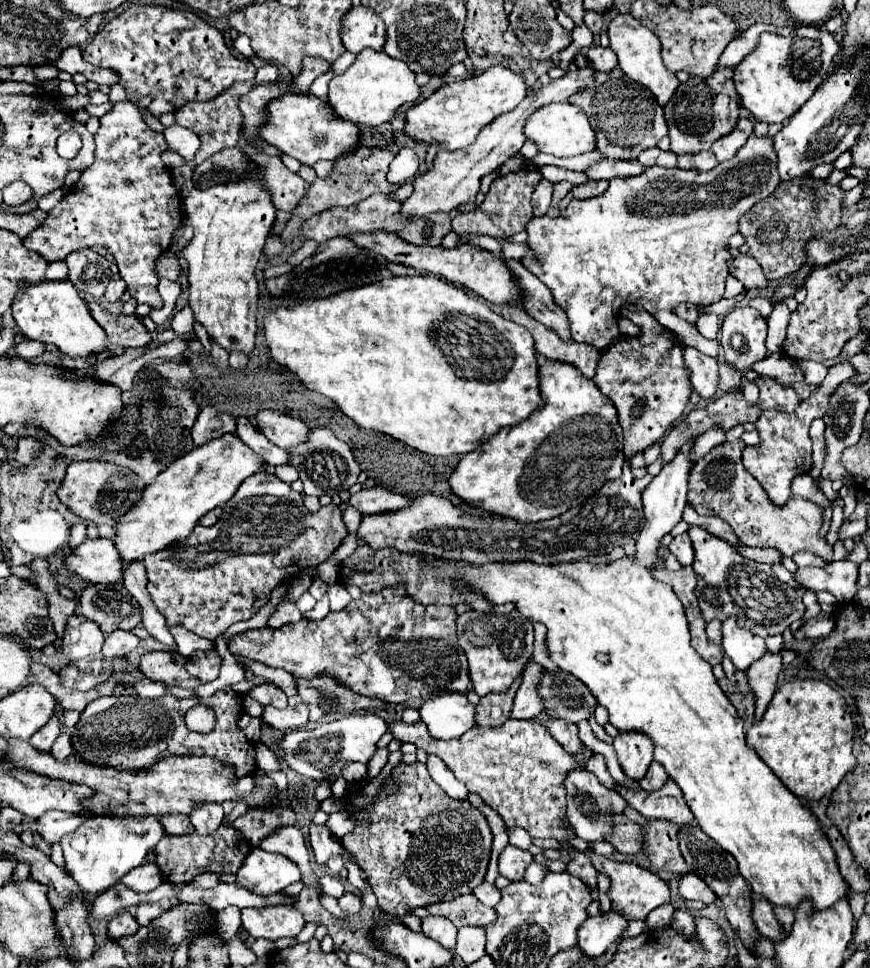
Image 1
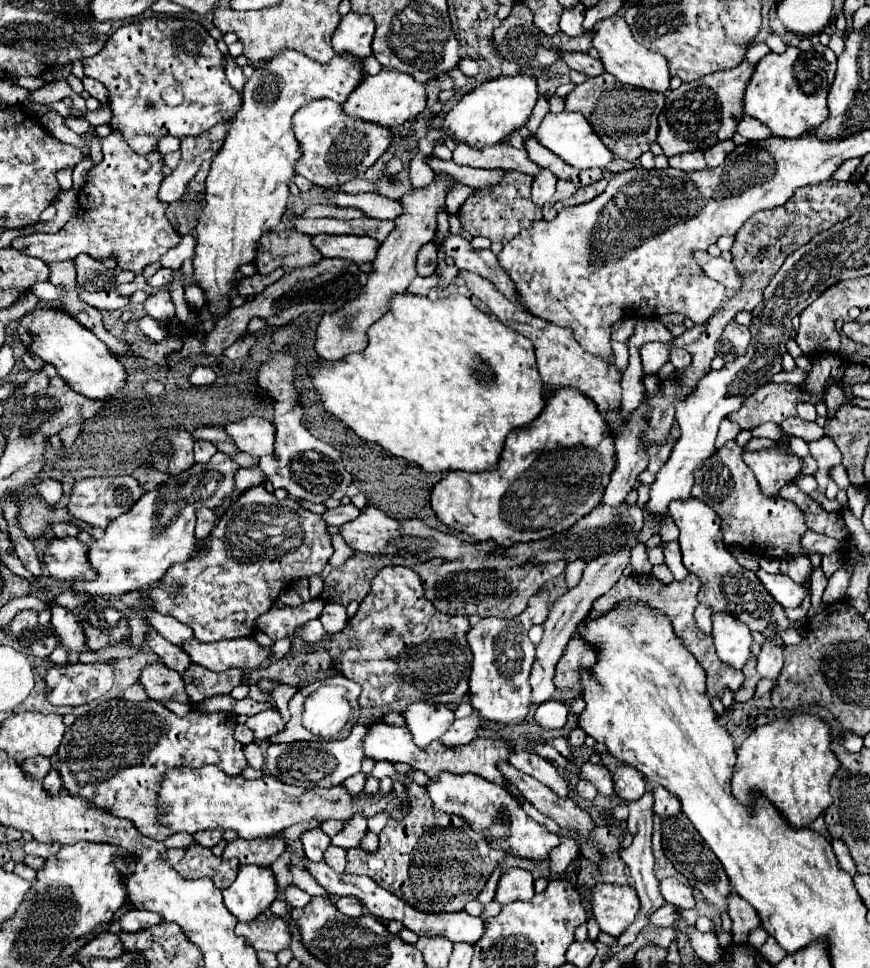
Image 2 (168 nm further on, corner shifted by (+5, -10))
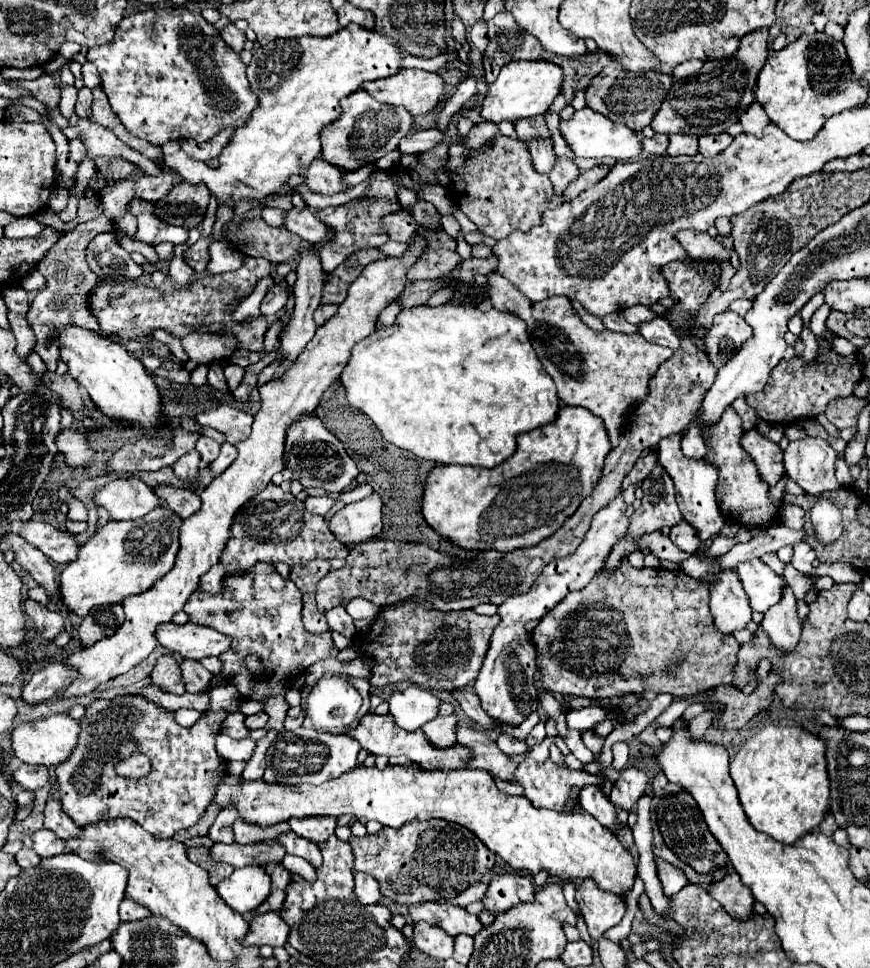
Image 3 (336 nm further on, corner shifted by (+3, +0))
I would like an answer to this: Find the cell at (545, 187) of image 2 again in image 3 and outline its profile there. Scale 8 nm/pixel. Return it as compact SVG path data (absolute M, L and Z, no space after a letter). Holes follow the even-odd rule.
M536 139L532 143L528 143L528 149L532 153L532 161L538 173L548 175L554 161L556 161L556 153L552 149L552 141L544 141L544 139Z

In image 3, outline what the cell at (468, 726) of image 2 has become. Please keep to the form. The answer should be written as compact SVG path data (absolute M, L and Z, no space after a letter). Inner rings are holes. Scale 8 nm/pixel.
M436 717L434 721L428 721L428 725L422 725L422 731L438 749L452 747L456 741L456 717Z

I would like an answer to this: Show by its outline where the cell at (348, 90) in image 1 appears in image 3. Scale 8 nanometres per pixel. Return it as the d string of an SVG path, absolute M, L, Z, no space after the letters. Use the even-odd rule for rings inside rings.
M400 69L392 77L364 83L364 89L380 103L404 107L410 115L426 115L444 97L444 79L438 73Z

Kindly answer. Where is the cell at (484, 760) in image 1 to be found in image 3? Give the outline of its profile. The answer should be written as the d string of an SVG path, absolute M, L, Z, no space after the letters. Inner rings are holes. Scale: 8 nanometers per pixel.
M366 713L356 727L348 729L346 731L350 737L354 737L362 749L366 749L368 753L372 755L386 755L386 757L392 757L392 755L404 755L408 757L412 763L418 763L422 765L424 769L460 769L460 767L466 767L466 763L470 761L470 749L466 747L460 747L460 745L454 745L454 747L448 747L448 749L434 749L424 733L420 729L416 731L404 731L400 729L390 715L372 715L372 713Z

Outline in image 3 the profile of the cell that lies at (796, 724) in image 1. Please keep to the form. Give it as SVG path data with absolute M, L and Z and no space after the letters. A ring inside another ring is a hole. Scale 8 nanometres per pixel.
M764 727L740 747L730 763L730 775L750 825L772 839L792 845L812 833L828 809L828 773L824 741L798 727Z

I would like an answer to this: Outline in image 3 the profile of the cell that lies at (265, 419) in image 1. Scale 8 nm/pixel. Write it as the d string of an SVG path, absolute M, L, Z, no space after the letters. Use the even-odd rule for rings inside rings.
M220 405L220 407L208 409L208 411L200 413L200 415L196 415L196 423L198 425L214 427L232 445L248 439L252 421L254 421L252 415L248 415L248 413L240 411L240 409L234 409L230 405Z

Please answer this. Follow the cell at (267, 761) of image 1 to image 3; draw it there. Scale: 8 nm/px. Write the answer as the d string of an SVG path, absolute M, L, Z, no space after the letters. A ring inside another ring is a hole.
M228 735L216 737L216 753L224 757L224 761L248 761L252 757L256 743L252 739L232 739Z

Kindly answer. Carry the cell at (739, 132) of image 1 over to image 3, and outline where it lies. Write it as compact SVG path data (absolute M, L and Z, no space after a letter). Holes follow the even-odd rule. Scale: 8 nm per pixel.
M718 133L718 135L704 135L698 137L698 153L704 157L716 157L722 153L728 145L732 143L732 137L728 133Z

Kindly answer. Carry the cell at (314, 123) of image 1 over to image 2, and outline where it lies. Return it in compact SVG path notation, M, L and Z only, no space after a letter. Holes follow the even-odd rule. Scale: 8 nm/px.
M316 99L310 105L294 113L294 135L300 143L302 159L296 163L296 173L312 181L314 185L328 187L352 181L362 175L390 145L392 131L364 119L352 119L342 115L340 103L330 99Z

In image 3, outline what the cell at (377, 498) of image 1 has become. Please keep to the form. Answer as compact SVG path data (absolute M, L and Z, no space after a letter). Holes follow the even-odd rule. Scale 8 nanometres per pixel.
M308 497L304 501L304 507L316 515L326 515L326 511L330 511L332 505L334 505L334 499L330 497Z

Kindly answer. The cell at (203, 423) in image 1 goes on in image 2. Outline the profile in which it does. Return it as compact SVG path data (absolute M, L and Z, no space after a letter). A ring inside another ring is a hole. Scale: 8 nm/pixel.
M196 441L196 443L194 443L196 463L208 463L210 457L212 457L216 451L218 451L218 449L214 449L214 443L206 443L206 441Z

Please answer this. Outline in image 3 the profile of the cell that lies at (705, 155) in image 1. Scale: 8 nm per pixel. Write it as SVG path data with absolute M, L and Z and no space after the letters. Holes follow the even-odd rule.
M668 135L670 143L666 147L666 155L696 155L698 153L698 137L692 135Z

